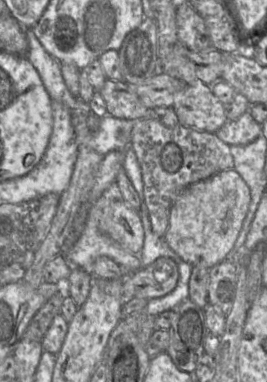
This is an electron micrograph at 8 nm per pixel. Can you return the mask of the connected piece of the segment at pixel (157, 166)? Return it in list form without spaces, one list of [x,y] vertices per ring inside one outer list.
[[[150,118],[137,120],[132,129],[130,147],[141,167],[143,194],[151,227],[160,238],[164,238],[168,228],[171,205],[184,188],[234,168],[230,145],[215,133],[181,124],[167,127]]]

